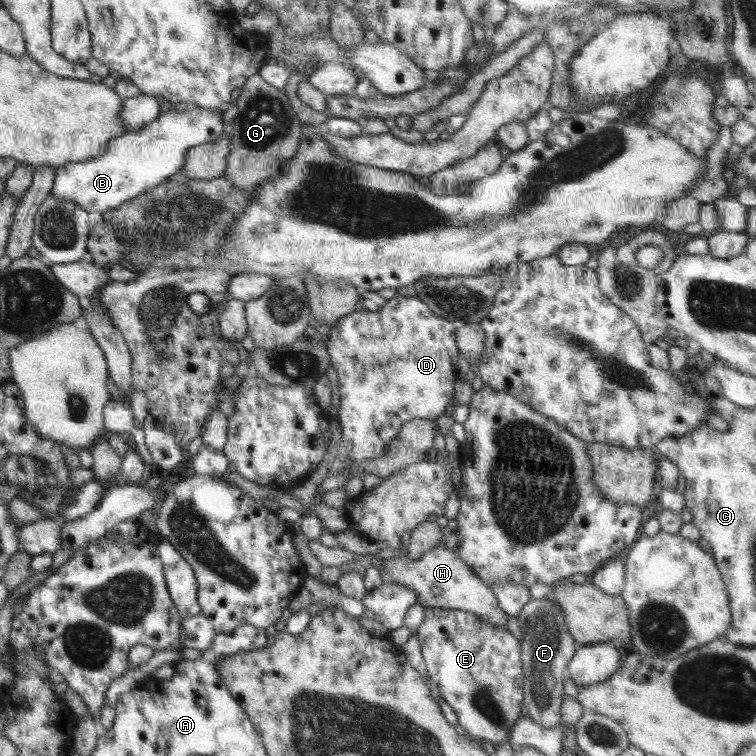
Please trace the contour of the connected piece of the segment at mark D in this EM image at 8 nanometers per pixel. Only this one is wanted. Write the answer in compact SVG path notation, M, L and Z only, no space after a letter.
M395 295L378 312L368 310L356 310L342 317L336 324L330 326L330 336L325 343L327 353L330 355L331 364L338 375L338 388L340 392L339 422L342 432L343 450L355 461L361 464L365 459L379 458L386 455L386 447L396 438L400 428L406 423L415 419L428 419L435 421L445 413L448 404L453 402L455 394L454 364L456 357L461 354L455 343L456 326L445 318L435 315L418 297Z

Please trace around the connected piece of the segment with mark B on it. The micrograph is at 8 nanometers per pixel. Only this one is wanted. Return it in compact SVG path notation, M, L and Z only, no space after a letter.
M195 105L187 107L186 111L183 112L178 112L174 108L163 112L158 115L156 120L149 122L144 127L129 133L124 132L122 136L110 140L104 154L79 163L70 162L58 169L56 171L57 179L54 182L53 189L49 192L49 196L72 200L74 204L81 205L92 216L102 215L127 200L141 195L142 192L154 188L156 184L170 179L173 174L183 168L184 157L189 148L194 145L209 143L225 131L229 131L225 129L222 123L222 115L222 110L210 110Z

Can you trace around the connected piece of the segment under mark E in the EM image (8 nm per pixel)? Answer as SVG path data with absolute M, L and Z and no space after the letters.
M428 607L425 608L425 617L422 621L422 624L415 631L416 638L418 638L421 653L426 663L427 674L432 679L432 682L436 683L438 690L440 691L440 696L450 705L450 708L454 710L458 718L459 724L464 728L467 736L474 739L475 741L488 740L496 746L497 742L501 744L509 740L509 730L513 727L515 720L518 720L518 717L526 716L524 713L524 707L522 706L523 702L523 680L524 673L522 670L521 658L521 644L510 631L506 628L500 628L499 626L494 626L490 624L488 620L484 620L483 617L476 616L471 612L466 612L464 610L454 610L449 608L440 608L440 607Z

